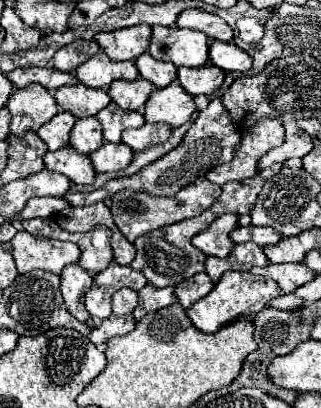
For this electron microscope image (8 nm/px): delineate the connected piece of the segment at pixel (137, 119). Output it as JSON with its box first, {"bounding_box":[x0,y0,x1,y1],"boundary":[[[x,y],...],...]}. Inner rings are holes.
{"bounding_box":[96,102,146,142],"boundary":[[[110,102],[102,112],[98,112],[96,118],[102,122],[104,140],[108,142],[120,142],[120,134],[126,128],[140,128],[146,122],[140,112],[120,112],[114,102]]]}

